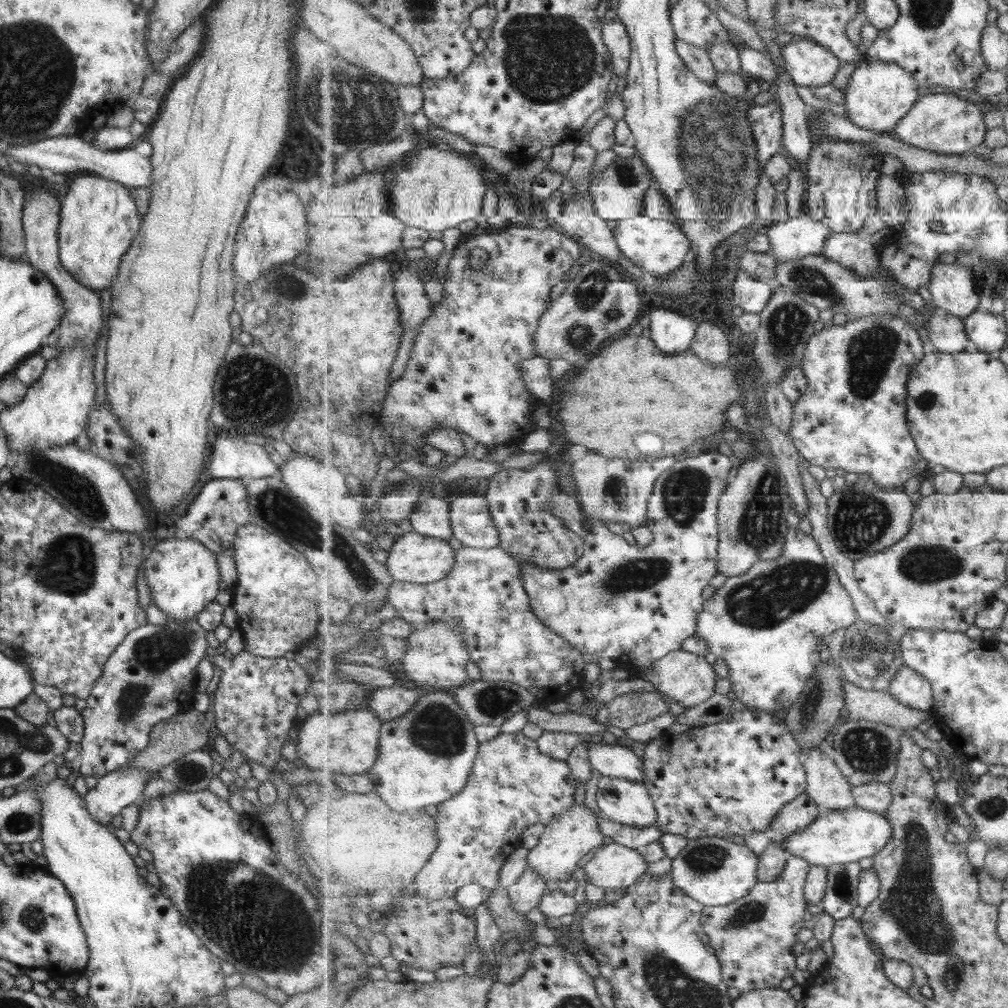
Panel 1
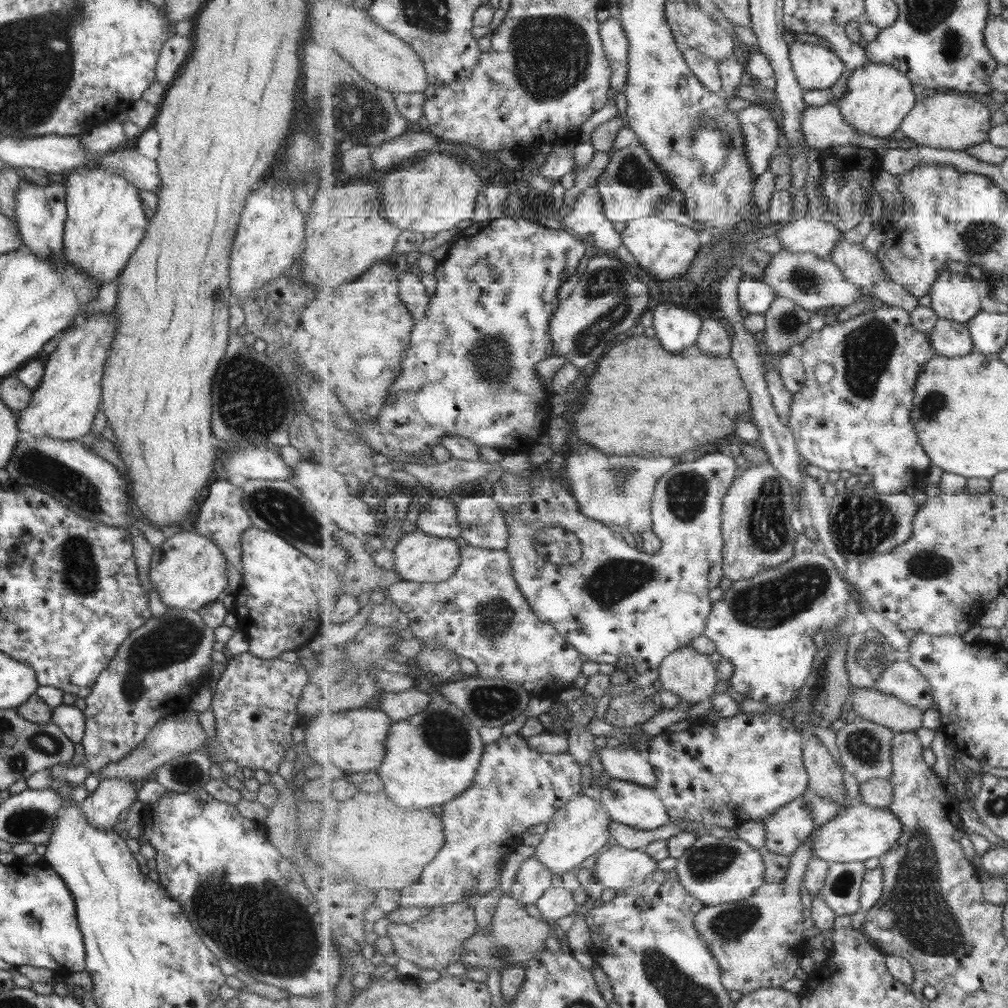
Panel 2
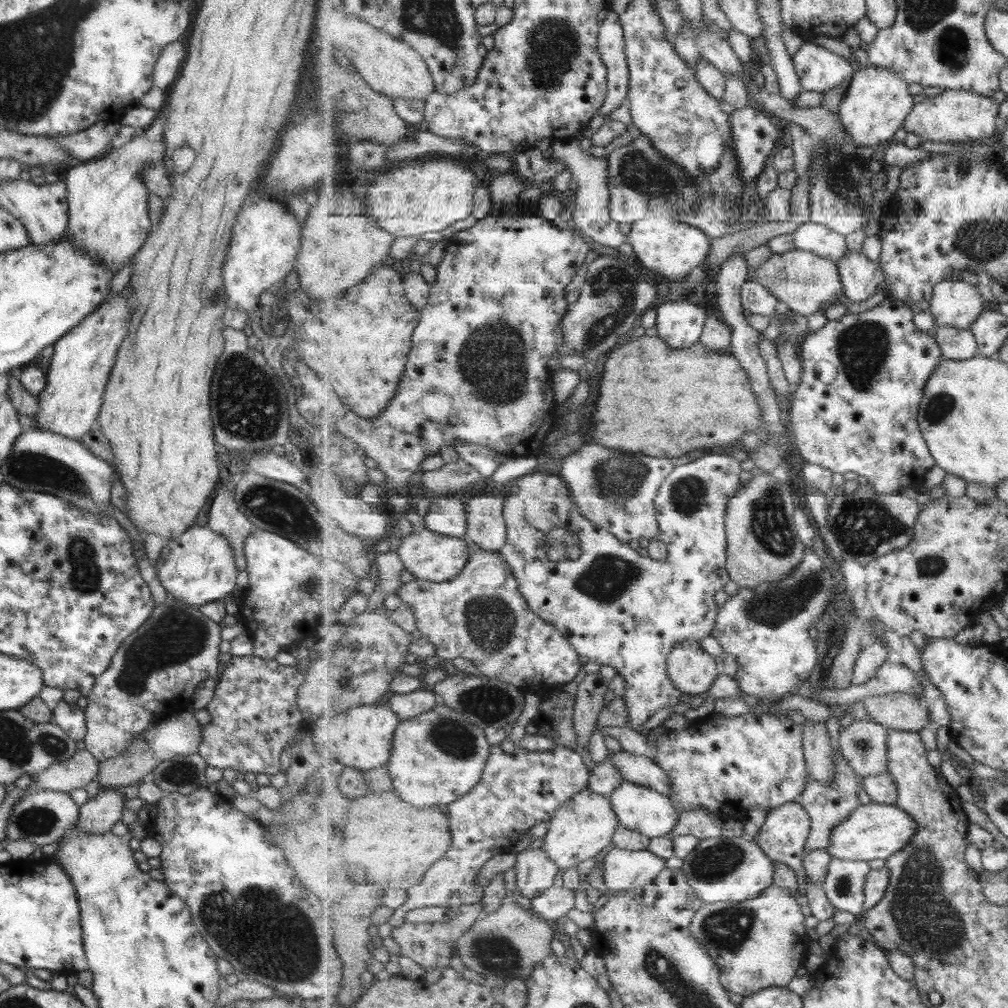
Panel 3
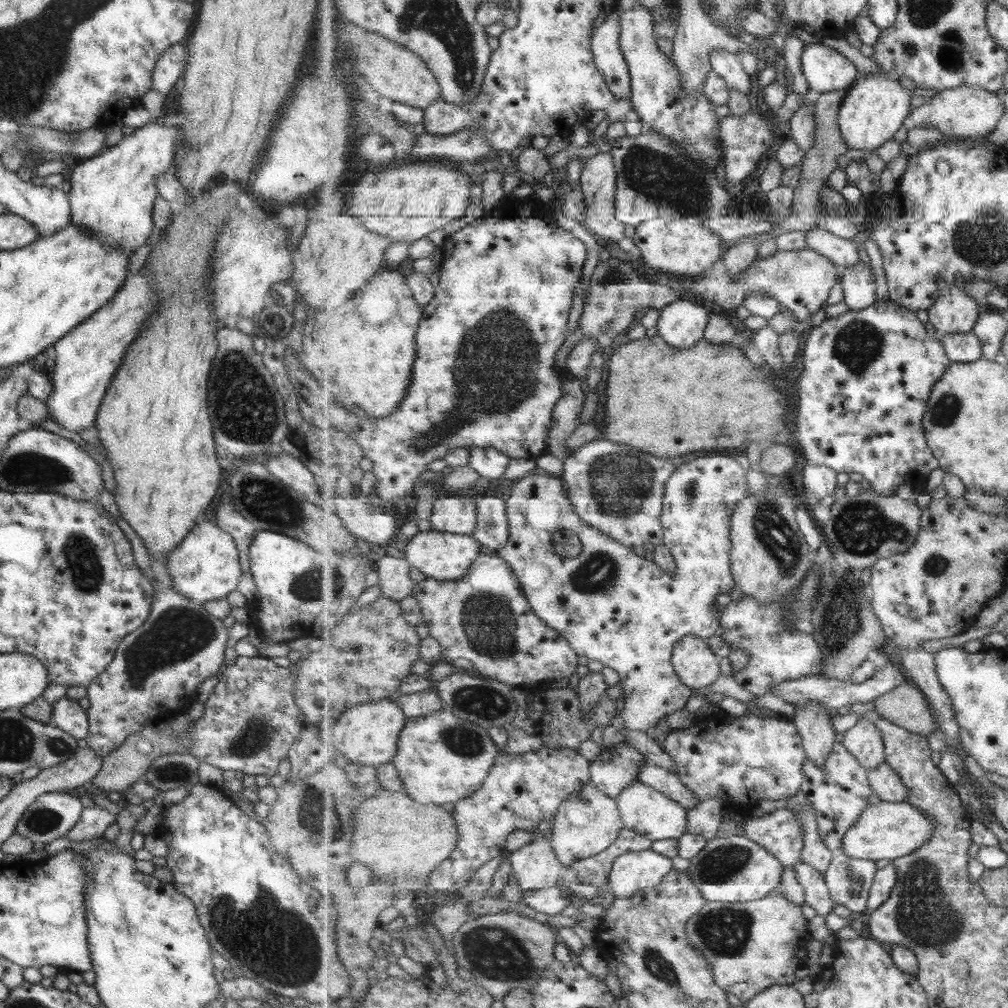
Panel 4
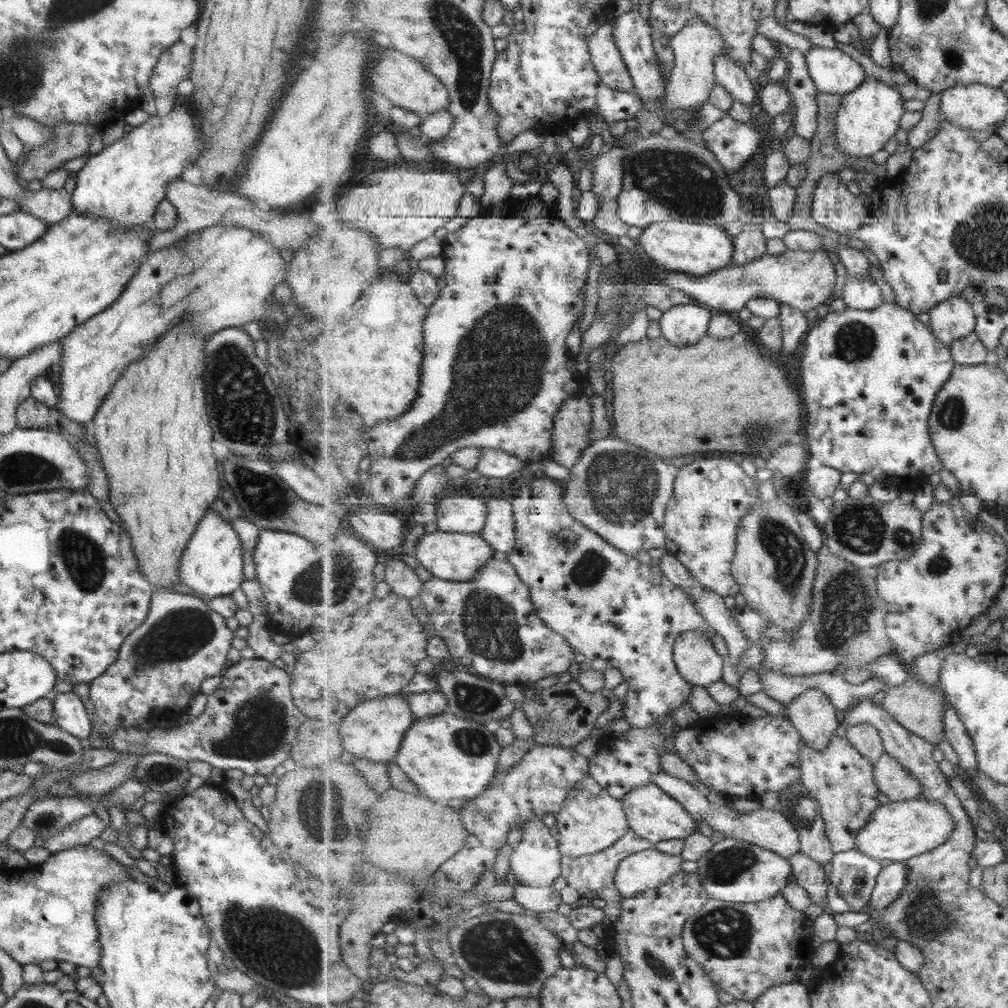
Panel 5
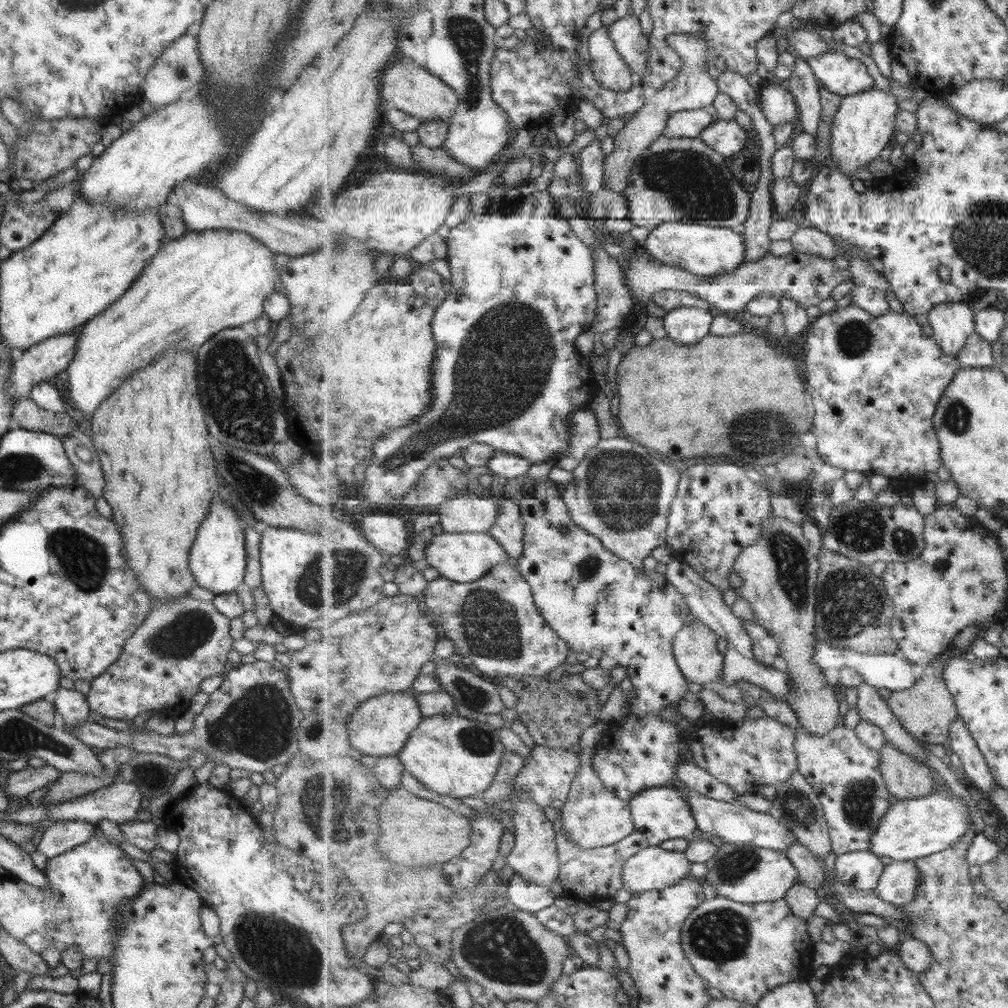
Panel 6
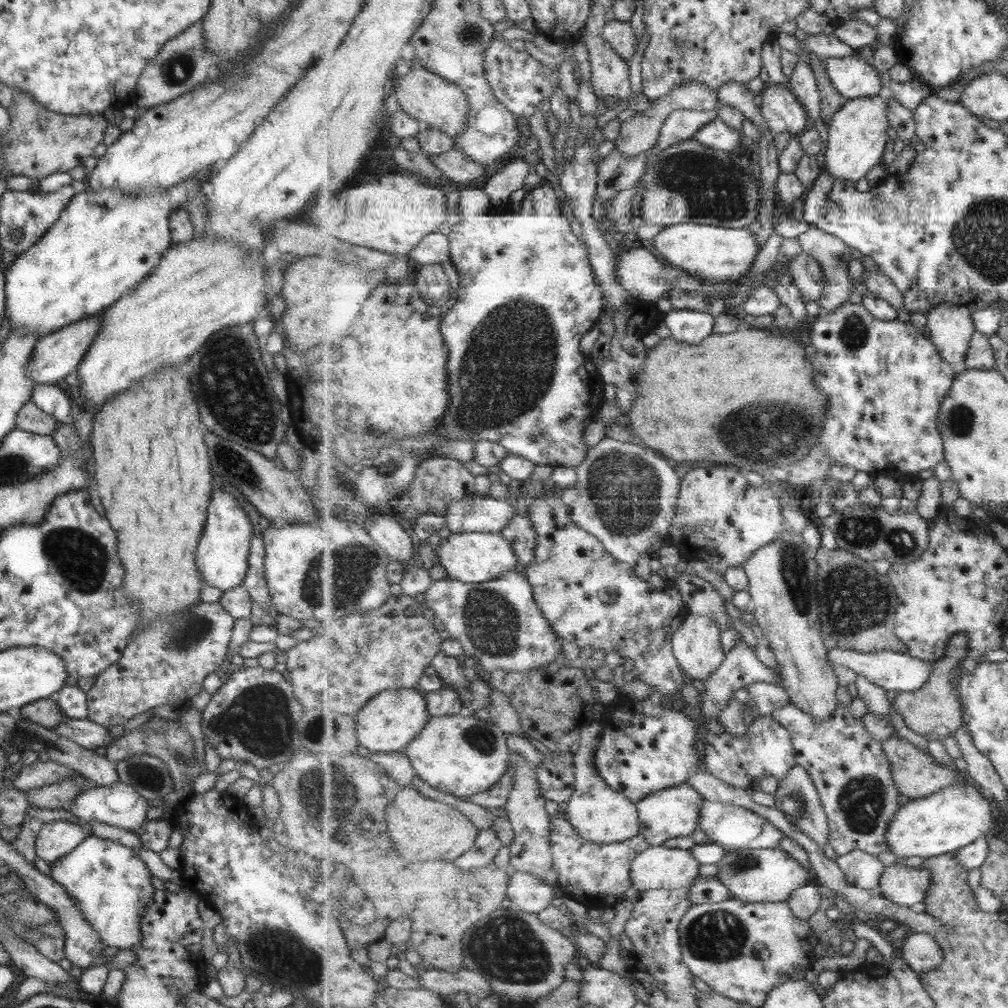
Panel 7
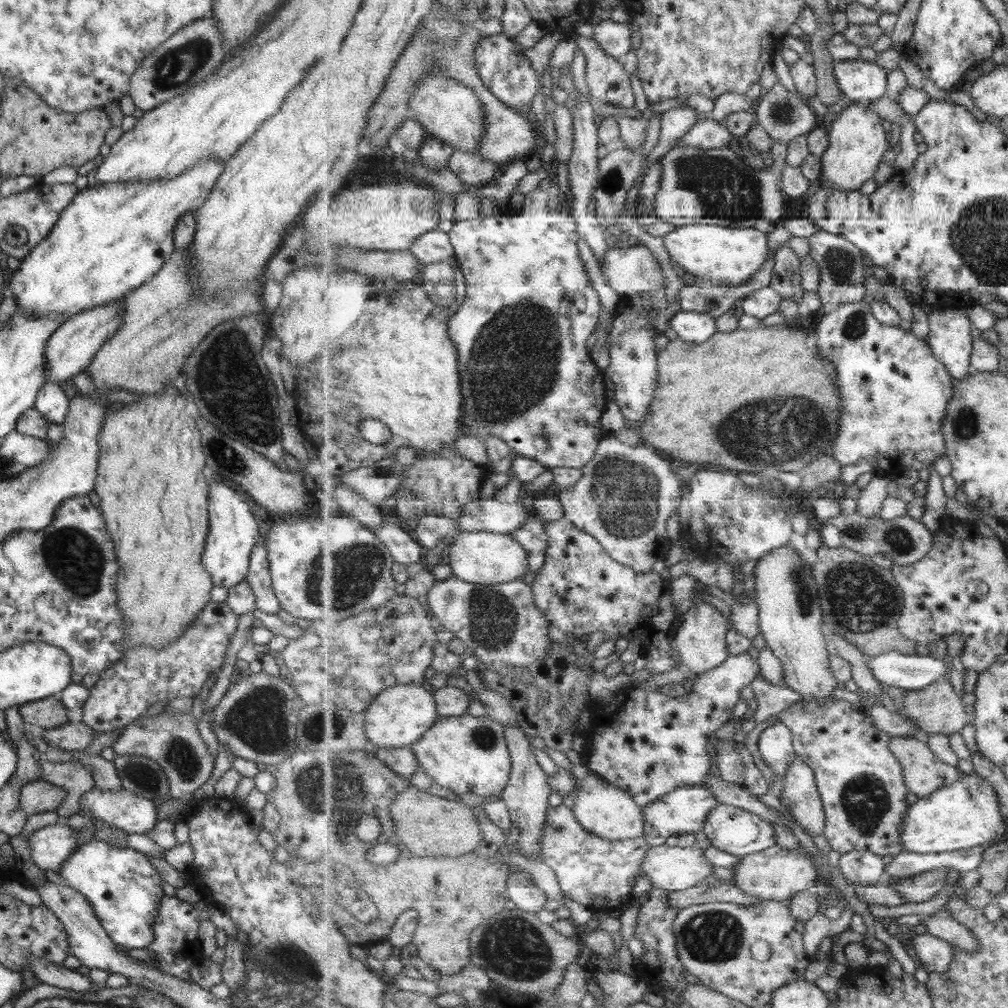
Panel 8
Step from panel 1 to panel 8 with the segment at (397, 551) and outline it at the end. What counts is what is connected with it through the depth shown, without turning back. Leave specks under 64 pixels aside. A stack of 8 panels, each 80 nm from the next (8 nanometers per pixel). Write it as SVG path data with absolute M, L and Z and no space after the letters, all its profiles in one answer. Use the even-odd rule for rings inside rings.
M489 531L462 532L447 548L453 576L475 584L501 584L525 578L528 550L511 533Z

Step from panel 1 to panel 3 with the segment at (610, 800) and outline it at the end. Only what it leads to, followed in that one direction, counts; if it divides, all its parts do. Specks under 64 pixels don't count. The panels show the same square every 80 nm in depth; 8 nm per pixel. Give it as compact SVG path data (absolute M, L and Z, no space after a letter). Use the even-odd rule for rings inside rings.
M625 780L610 796L610 800L623 826L651 838L673 836L674 830L679 826L682 819L680 809L676 808L669 796L657 789L635 782Z

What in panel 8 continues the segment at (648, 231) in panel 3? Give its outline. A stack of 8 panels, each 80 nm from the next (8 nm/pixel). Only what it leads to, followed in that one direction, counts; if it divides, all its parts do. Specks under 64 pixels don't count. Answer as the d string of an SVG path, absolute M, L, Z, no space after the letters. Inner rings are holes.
M706 224L675 227L663 237L664 247L680 272L700 282L739 287L757 275L770 257L769 232L758 228L725 228Z

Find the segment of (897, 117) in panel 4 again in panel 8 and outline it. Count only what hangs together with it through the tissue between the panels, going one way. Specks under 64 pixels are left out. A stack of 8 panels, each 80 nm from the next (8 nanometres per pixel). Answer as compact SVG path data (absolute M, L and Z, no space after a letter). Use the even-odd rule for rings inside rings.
M853 102L834 119L829 120L830 146L822 155L822 177L818 185L829 185L836 189L859 191L863 184L875 176L883 154L889 150L889 133L881 124L881 117L872 111L868 103Z

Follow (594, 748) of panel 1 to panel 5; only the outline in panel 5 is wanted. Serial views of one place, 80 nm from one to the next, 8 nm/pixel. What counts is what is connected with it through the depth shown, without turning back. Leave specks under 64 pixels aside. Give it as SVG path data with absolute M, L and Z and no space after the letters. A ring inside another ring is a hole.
M661 771L655 779L652 780L657 786L660 786L672 796L675 800L680 801L690 813L696 824L707 824L713 828L713 832L723 834L725 839L735 839L751 844L761 846L771 850L787 860L796 853L800 853L799 832L792 827L791 822L774 809L754 809L748 814L739 814L735 811L729 802L726 804L714 804L707 796L700 793L700 790L686 780L671 776L667 771Z

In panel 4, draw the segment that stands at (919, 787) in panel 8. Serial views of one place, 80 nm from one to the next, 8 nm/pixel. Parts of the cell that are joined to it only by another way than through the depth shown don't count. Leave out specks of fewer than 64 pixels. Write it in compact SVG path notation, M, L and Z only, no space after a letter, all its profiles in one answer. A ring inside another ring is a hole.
M888 762L871 769L868 779L872 785L873 795L877 795L881 801L903 802L909 794L904 780Z

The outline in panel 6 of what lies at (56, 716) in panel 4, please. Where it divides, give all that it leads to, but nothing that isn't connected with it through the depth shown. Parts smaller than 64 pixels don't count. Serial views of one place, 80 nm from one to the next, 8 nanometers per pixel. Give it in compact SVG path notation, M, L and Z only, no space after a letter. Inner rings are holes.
M57 687L53 706L57 714L57 725L70 728L70 726L79 726L89 717L87 716L88 702L86 695L73 689Z

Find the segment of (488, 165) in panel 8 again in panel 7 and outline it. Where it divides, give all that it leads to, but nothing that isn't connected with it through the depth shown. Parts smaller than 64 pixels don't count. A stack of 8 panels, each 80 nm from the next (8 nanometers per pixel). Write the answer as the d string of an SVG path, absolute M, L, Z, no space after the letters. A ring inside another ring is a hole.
M453 149L449 152L429 156L431 162L448 178L456 181L460 189L475 182L477 178L488 178L491 175L492 168L475 162L459 149Z

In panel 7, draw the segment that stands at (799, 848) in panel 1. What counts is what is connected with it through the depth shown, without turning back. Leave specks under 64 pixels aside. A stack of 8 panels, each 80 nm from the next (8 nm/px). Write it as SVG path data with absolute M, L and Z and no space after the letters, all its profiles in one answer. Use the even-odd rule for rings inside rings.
M966 777L935 795L908 800L896 814L897 818L889 828L888 846L897 860L917 856L929 859L957 852L991 834L996 825L991 804L984 796L983 789Z

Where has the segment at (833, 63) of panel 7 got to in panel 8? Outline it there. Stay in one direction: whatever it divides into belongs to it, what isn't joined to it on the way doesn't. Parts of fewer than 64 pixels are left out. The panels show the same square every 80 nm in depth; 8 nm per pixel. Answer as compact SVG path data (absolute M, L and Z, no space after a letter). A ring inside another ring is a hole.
M836 60L834 71L843 94L853 102L871 102L888 92L888 72L875 61Z

